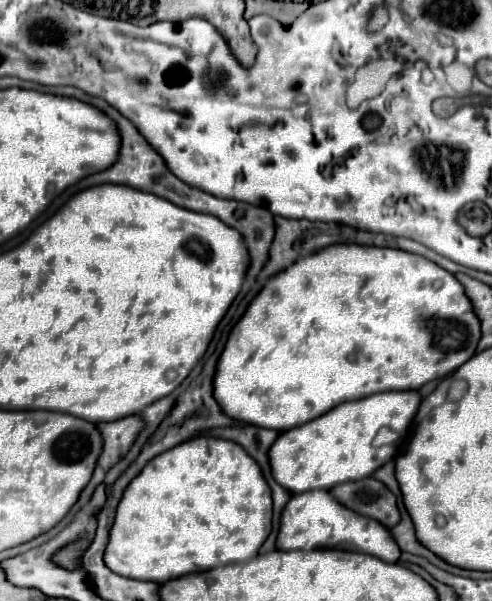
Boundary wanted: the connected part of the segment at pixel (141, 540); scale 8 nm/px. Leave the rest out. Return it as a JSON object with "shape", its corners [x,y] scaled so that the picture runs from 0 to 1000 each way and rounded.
{"shape":[[[402,725],[305,765],[293,782],[260,805],[224,882],[215,938],[236,955],[333,972],[378,955],[504,935],[524,922],[549,885],[553,829],[549,809],[537,799],[528,775],[480,735]]]}

